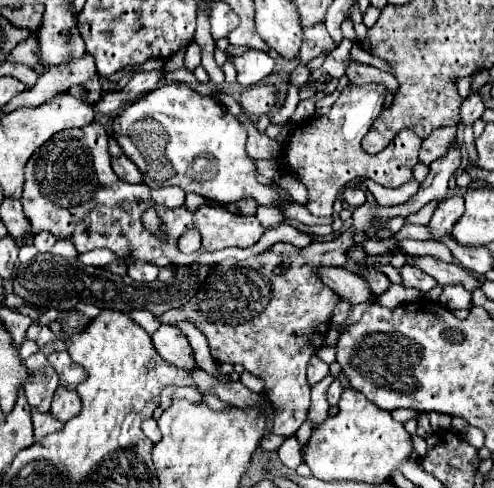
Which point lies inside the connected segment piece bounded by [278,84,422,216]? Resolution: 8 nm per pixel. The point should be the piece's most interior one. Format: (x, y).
(323, 152)

